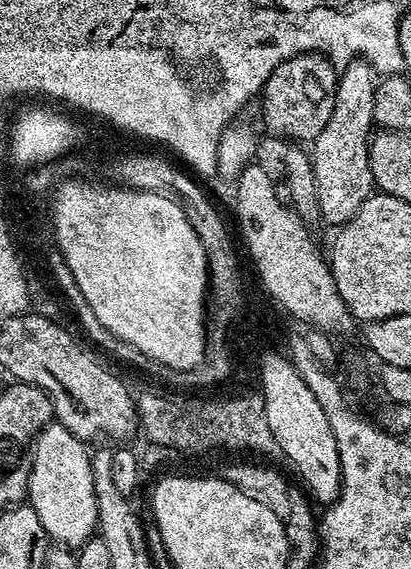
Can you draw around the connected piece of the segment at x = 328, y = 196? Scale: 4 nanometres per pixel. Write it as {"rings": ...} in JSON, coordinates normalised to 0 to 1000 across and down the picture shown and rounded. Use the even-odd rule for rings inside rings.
{"rings":[[[844,125],[830,130],[830,172],[820,172],[815,207],[800,214],[800,221],[791,228],[776,232],[771,251],[764,253],[757,265],[771,323],[774,374],[783,388],[800,390],[810,401],[825,401],[856,388],[891,350],[905,343],[912,327],[898,281],[898,251],[908,214],[900,206],[881,207],[878,204],[881,193],[888,193],[888,181],[873,174],[873,162],[878,162],[878,130],[847,130]]]}

